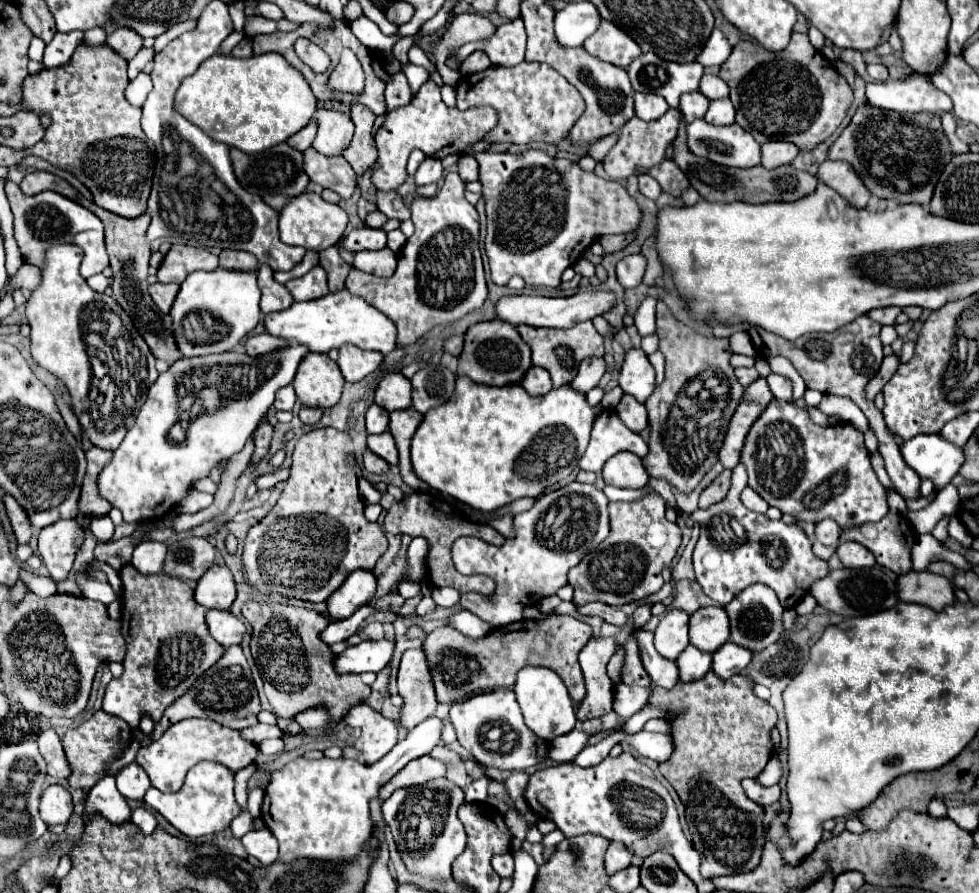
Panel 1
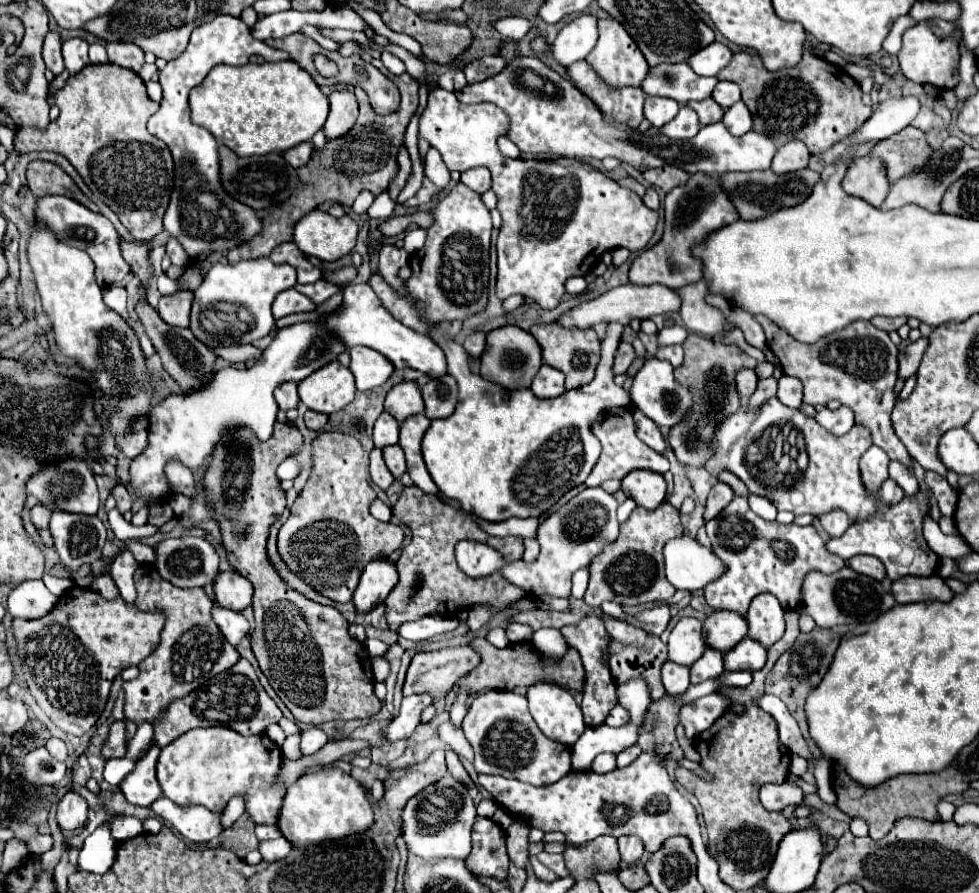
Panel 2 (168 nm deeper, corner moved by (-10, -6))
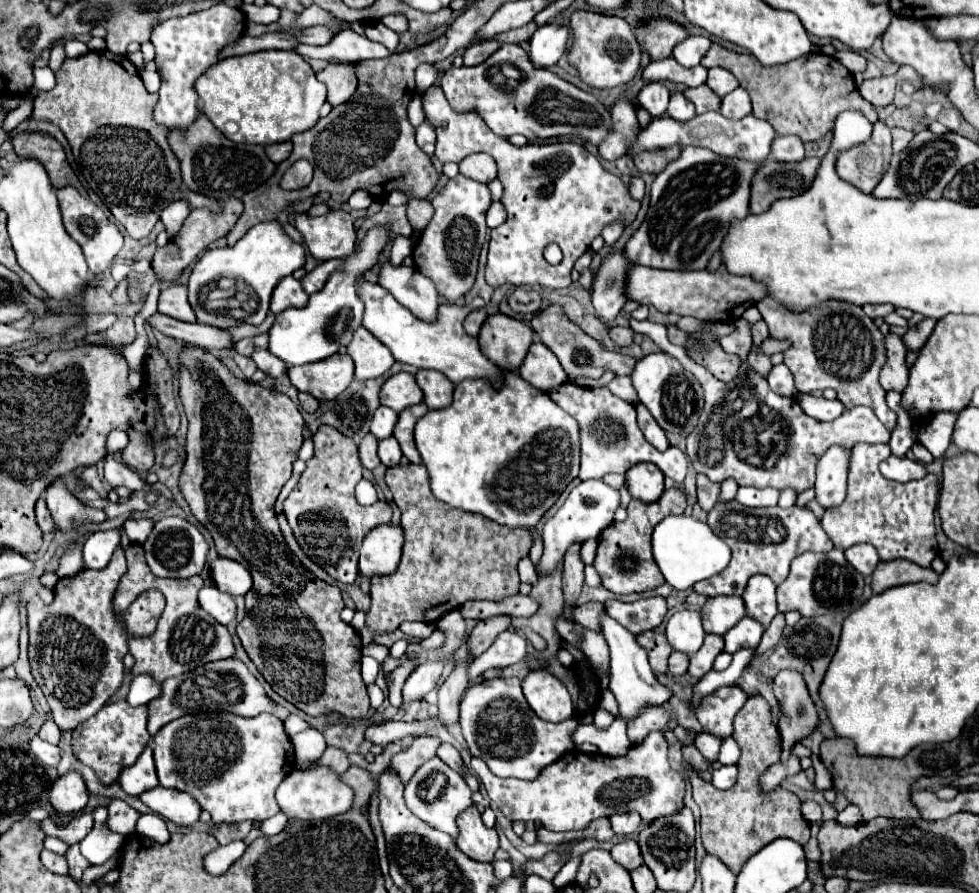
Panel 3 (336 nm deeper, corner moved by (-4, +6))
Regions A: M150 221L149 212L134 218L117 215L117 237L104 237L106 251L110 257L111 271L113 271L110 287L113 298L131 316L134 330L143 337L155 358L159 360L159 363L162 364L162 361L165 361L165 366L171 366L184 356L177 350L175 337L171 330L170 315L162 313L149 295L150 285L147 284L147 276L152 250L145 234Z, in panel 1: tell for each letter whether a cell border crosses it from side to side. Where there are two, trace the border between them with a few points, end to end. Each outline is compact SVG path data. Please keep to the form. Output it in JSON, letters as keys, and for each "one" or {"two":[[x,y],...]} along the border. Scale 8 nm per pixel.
{"A":"one"}

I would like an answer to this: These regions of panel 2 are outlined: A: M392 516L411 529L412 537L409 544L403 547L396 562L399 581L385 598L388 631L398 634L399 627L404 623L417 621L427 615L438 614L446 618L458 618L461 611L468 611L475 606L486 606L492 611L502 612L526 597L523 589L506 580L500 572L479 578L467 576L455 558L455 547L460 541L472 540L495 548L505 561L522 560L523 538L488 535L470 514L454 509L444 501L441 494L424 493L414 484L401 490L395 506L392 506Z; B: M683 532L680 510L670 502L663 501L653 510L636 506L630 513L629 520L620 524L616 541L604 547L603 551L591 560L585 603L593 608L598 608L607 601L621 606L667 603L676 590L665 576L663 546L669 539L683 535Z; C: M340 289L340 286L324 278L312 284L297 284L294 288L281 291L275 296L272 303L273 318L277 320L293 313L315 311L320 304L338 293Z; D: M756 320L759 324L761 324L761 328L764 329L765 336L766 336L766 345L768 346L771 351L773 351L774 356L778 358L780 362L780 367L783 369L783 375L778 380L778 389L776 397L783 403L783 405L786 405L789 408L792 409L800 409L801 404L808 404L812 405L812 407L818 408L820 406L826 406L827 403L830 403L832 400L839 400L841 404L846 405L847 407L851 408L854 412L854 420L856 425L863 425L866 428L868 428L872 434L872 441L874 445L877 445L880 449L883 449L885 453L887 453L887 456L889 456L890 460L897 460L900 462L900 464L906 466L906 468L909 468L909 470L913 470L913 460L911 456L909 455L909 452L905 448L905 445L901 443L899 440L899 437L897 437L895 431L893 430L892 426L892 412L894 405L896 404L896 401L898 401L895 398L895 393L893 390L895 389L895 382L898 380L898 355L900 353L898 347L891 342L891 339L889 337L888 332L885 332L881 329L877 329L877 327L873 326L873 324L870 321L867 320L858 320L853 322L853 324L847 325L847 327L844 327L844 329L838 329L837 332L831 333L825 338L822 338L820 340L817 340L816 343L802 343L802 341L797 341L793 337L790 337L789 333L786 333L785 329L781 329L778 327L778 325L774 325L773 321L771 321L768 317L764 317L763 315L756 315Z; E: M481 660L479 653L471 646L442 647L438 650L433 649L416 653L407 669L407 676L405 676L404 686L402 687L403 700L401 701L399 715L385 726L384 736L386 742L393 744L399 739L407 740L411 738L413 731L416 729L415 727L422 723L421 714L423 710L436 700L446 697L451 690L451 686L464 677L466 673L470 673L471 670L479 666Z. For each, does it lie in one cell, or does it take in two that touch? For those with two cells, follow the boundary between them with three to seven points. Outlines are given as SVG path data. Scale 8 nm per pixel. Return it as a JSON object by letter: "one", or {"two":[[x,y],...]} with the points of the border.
{"A":"one","B":"one","C":{"two":[[294,288],[311,299],[317,306]]},"D":{"two":[[783,374],[794,376],[801,383],[803,403]]},"E":{"two":[[403,696],[427,692],[435,700]]}}

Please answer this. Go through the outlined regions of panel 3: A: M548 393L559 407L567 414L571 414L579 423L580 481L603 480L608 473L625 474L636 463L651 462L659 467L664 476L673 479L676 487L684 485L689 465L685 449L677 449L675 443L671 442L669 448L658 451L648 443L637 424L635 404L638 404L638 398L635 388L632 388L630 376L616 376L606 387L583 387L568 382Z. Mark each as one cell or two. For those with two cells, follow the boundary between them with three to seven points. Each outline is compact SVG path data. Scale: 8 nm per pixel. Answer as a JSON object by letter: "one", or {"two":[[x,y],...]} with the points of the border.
{"A":{"two":[[605,387],[620,398],[634,404]]}}

